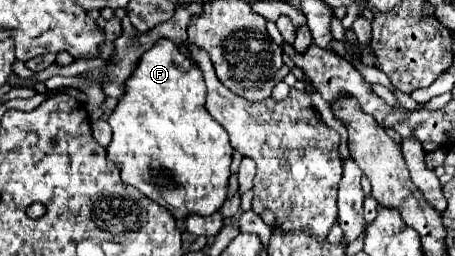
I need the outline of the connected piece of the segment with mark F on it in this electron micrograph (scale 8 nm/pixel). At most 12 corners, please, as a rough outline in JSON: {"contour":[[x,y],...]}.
{"contour":[[162,38],[108,118],[122,182],[176,220],[218,212],[232,146]]}

